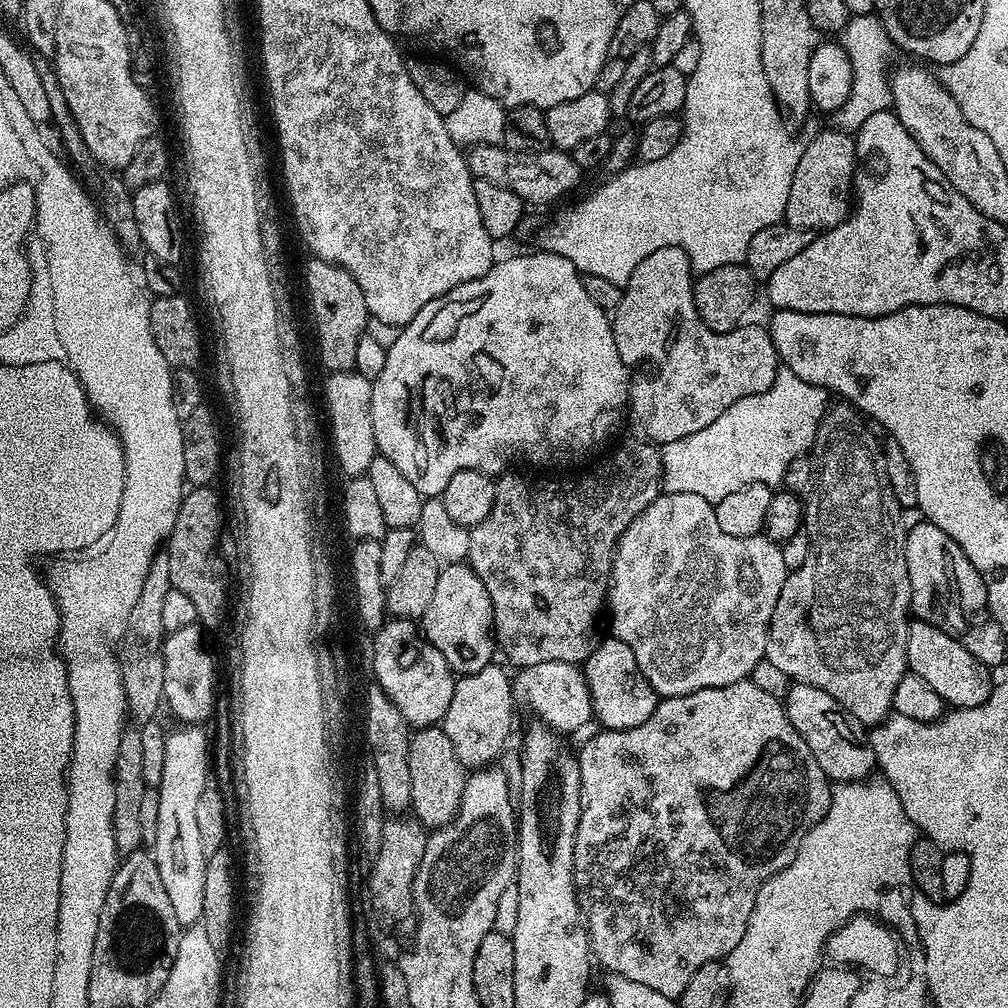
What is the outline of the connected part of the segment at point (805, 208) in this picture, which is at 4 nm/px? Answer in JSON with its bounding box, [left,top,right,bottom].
[782,130,858,234]

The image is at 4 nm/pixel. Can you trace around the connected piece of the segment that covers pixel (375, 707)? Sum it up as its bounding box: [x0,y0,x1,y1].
[366,687,412,814]

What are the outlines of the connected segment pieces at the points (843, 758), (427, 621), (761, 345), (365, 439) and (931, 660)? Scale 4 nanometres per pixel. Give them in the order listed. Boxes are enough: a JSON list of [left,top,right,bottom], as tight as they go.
[[782,683,876,782],[422,562,494,673],[610,248,781,446],[324,370,378,478],[906,619,994,708]]

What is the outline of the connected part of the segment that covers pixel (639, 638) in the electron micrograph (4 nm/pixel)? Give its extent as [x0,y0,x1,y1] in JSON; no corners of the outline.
[606,492,789,698]

